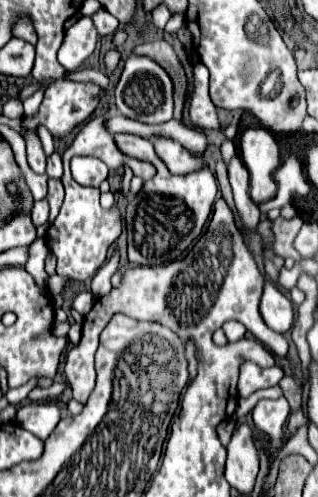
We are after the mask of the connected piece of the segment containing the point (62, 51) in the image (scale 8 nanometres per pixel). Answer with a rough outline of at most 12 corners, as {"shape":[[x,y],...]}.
{"shape":[[90,18],[65,31],[58,62],[72,72],[82,68],[98,42]]}

